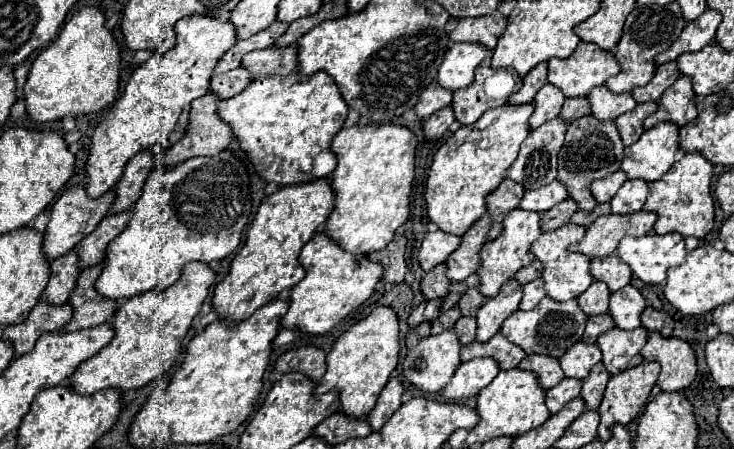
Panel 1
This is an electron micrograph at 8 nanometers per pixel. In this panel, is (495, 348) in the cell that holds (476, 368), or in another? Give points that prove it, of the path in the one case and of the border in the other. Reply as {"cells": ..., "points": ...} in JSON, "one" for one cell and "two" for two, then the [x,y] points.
{"cells":"two","points":[[462,362],[471,361],[471,359],[478,358],[493,358],[502,370]]}

